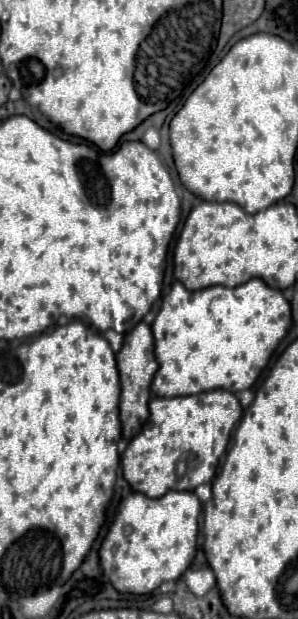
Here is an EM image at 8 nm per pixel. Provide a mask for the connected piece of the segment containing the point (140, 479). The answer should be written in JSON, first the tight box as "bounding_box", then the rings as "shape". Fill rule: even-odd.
{"bounding_box":[122,390,242,498],"shape":[[[210,390],[178,398],[152,398],[146,428],[142,428],[142,432],[128,444],[122,456],[124,478],[130,482],[134,492],[142,492],[150,498],[164,496],[168,490],[194,490],[200,484],[212,482],[218,462],[224,456],[232,430],[240,418],[242,406],[228,390]],[[190,454],[194,456],[194,470],[178,476],[178,462]]]}

